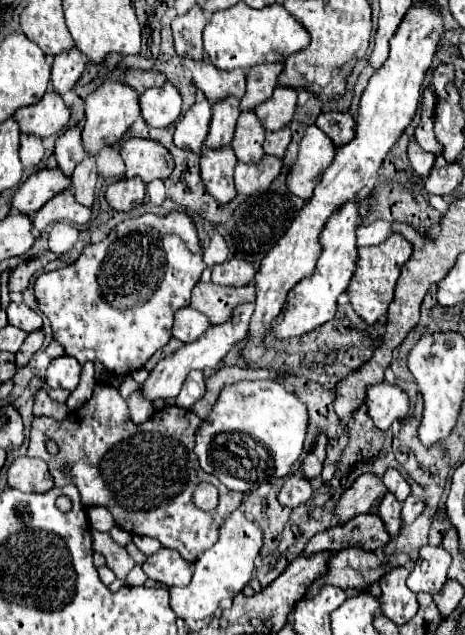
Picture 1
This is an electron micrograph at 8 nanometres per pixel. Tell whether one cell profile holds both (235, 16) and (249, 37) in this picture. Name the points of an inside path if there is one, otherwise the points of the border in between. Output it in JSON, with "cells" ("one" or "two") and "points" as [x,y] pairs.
{"cells":"one","points":[[244,25]]}

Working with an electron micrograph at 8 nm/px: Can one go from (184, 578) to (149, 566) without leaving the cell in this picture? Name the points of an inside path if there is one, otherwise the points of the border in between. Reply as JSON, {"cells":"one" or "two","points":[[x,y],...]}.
{"cells":"one","points":[[174,568],[161,577]]}

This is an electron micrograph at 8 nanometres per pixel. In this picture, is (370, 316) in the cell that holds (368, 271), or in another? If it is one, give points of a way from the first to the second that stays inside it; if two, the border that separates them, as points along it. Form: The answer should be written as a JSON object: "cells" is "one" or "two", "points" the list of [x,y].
{"cells":"one","points":[[365,312]]}

